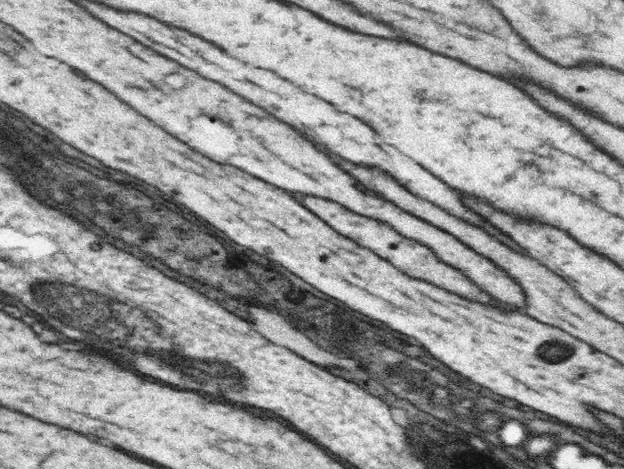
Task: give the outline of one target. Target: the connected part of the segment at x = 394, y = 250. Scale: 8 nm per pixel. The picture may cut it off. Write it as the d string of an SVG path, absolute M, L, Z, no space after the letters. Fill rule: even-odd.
M300 197L300 203L304 207L308 207L312 213L316 213L320 219L324 219L332 229L336 229L338 233L354 239L356 243L360 243L362 248L368 247L370 251L374 251L376 255L380 255L382 259L390 261L394 267L398 267L400 271L408 273L410 277L418 277L418 279L424 279L424 281L430 281L430 284L436 285L436 287L448 291L451 295L458 295L461 299L466 297L469 303L480 303L480 305L487 305L487 307L493 307L493 309L499 309L504 314L512 314L516 311L516 307L508 305L507 302L499 301L498 298L494 298L486 290L482 290L478 285L472 283L470 277L464 274L462 270L444 262L438 254L434 252L427 244L416 240L416 238L404 237L394 227L382 223L382 221L374 221L374 218L368 217L366 214L352 213L348 209L344 209L342 205L338 203L332 203L328 199L318 199L318 197Z

